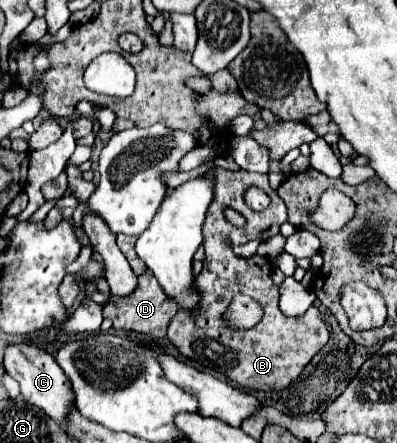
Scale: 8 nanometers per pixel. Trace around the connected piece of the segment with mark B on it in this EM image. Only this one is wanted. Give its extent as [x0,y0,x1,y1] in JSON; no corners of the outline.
[168,167,328,391]

